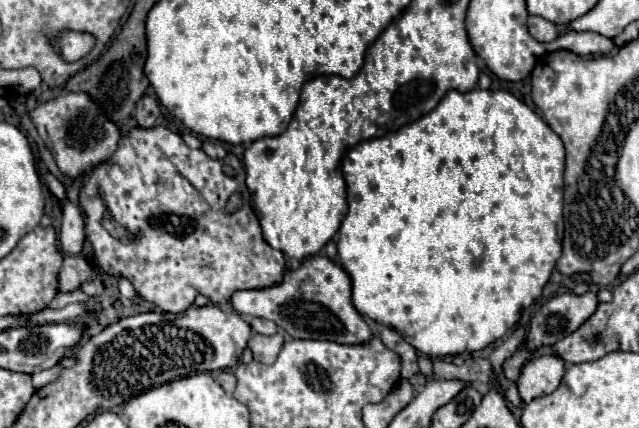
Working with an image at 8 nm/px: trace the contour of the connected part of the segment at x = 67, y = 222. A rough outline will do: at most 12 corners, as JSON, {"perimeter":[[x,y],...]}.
{"perimeter":[[65,200],[59,246],[65,256],[81,252],[83,214]]}

